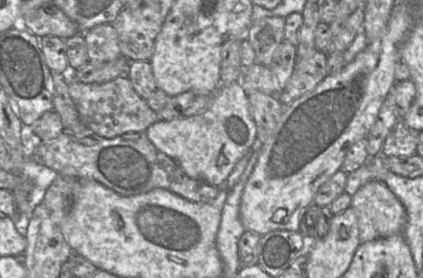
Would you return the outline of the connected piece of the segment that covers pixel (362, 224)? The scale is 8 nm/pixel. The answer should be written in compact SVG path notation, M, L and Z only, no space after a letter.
M369 181L351 198L359 228L360 244L378 238L401 234L407 222L403 204L380 181Z

